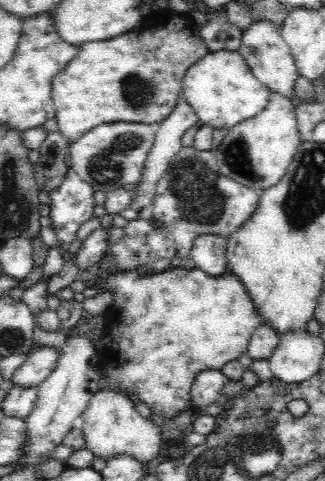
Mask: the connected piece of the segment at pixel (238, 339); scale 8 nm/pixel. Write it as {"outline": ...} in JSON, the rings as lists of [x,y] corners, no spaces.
{"outline":[[[108,248],[103,256],[97,261],[98,274],[95,279],[95,287],[101,289],[101,291],[109,291],[114,296],[112,305],[105,311],[106,328],[110,327],[110,337],[114,339],[114,343],[118,345],[118,353],[120,353],[120,359],[122,359],[122,367],[120,369],[106,369],[104,371],[104,377],[108,379],[114,379],[118,381],[120,385],[123,385],[129,389],[132,393],[136,393],[142,403],[146,403],[151,409],[151,413],[163,415],[165,418],[174,418],[182,409],[188,409],[191,401],[191,385],[194,381],[194,376],[203,369],[206,368],[220,368],[226,363],[226,361],[238,358],[243,352],[247,351],[247,345],[249,344],[252,332],[263,322],[262,316],[258,314],[256,306],[252,303],[252,298],[246,290],[246,286],[242,284],[238,276],[232,274],[226,270],[224,273],[217,276],[210,276],[206,274],[204,270],[194,268],[190,271],[183,271],[180,267],[174,269],[166,269],[159,273],[155,272],[149,276],[140,276],[137,268],[126,268],[120,270],[114,262],[114,252],[111,248]]]}

